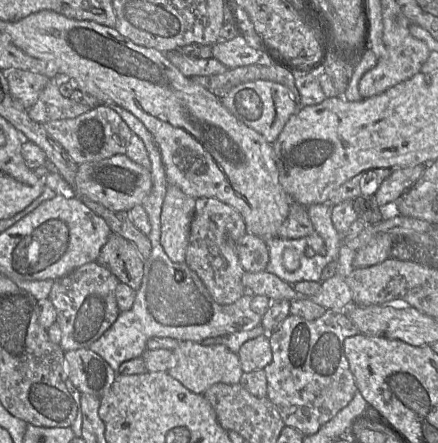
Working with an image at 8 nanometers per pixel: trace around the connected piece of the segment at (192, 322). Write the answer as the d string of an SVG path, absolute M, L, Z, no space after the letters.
M104 102L122 118L131 131L143 141L151 162L152 188L142 202L151 225L148 238L151 252L144 260L144 274L136 291L132 307L121 311L115 322L88 348L101 356L117 373L120 365L132 358L140 357L147 350L147 342L154 337L174 338L178 341L201 342L206 338L251 330L262 322L262 316L251 310L253 296L246 292L237 301L228 305L216 303L198 275L185 262L173 262L165 253L161 243L161 210L167 192L167 179L160 151L152 134L131 112L114 104Z

